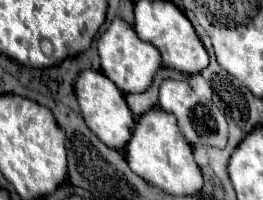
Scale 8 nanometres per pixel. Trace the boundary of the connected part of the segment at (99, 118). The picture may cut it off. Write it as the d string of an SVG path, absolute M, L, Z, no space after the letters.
M81 71L75 81L75 95L79 99L81 115L87 127L107 145L113 149L123 149L135 131L135 117L125 103L125 95L101 73L101 71Z

